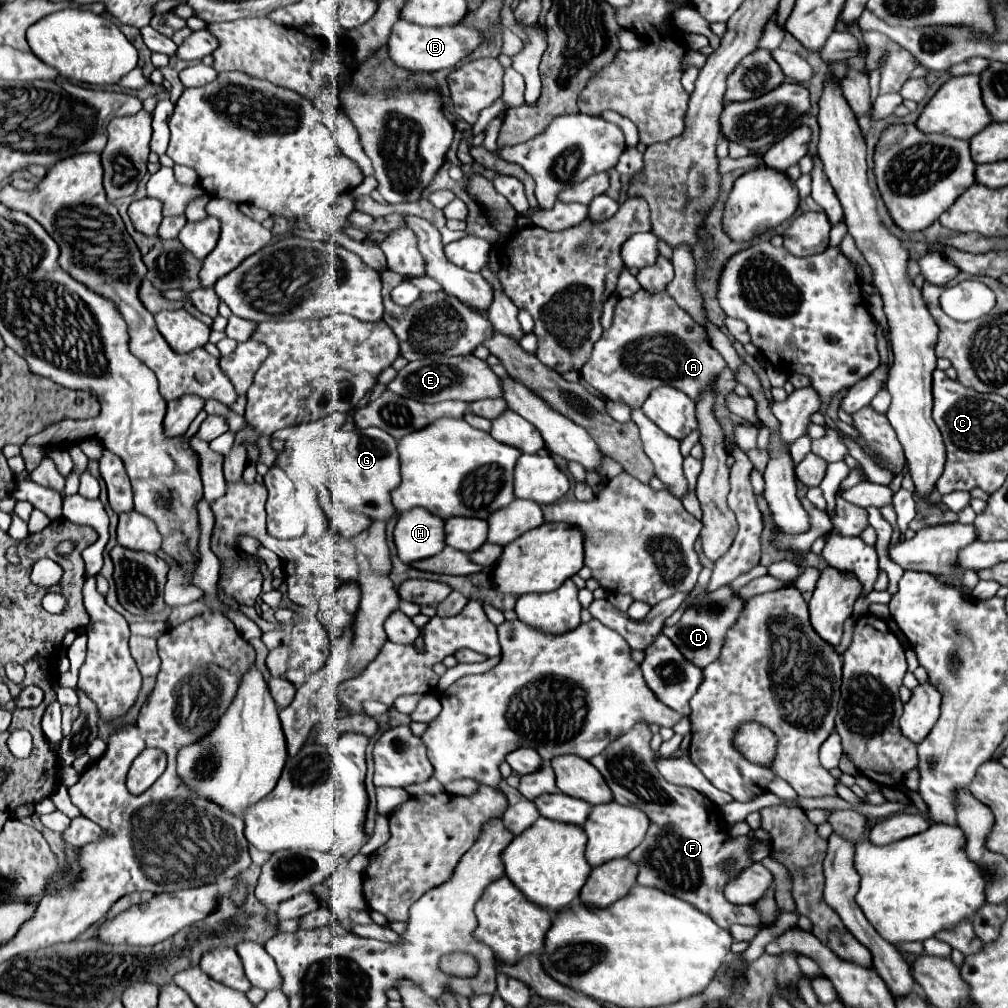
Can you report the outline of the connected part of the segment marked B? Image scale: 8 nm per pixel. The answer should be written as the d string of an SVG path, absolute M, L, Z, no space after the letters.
M398 21L390 35L390 59L408 71L438 71L446 67L454 67L460 63L468 53L472 53L476 47L480 47L486 41L486 35L476 27L466 27L462 23L458 25L446 25L446 27L424 27L408 21Z

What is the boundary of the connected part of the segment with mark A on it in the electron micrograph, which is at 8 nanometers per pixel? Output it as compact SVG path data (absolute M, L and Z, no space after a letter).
M644 289L634 297L620 299L612 327L594 345L592 359L584 365L582 377L610 401L622 401L632 409L642 407L652 389L670 385L698 399L700 391L714 383L724 369L722 355L708 345L702 325L698 325L668 293L650 295Z

